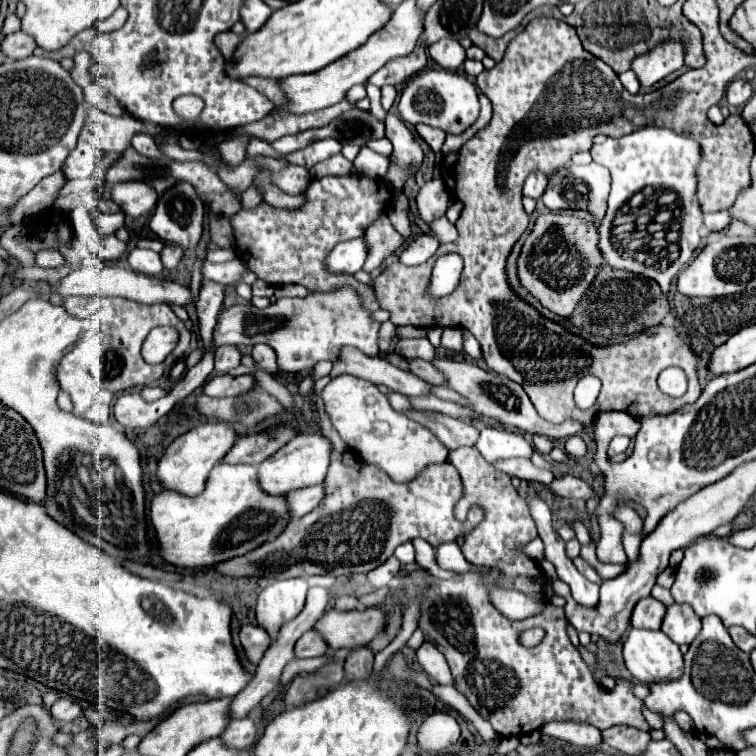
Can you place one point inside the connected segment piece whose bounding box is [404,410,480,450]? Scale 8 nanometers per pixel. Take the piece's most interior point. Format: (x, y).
(454, 433)

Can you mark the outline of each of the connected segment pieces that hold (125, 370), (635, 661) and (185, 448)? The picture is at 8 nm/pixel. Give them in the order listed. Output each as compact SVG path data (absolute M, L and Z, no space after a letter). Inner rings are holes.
M70 296L64 298L64 308L74 314L78 312L78 318L90 318L94 322L94 332L86 332L58 366L60 388L70 396L94 394L94 388L120 394L132 386L150 386L154 380L162 378L164 372L170 370L190 346L190 332L186 330L184 322L176 318L168 304L140 304L116 296ZM156 326L174 326L180 332L180 342L162 364L150 366L142 362L140 348L148 332Z
M630 628L624 638L624 664L636 680L648 686L658 684L658 682L678 680L684 672L684 660L682 660L680 648L660 630L652 632L652 630Z
M206 422L202 426L196 426L194 430L178 436L162 454L156 468L156 478L162 486L162 490L174 490L182 496L198 496L204 490L206 478L216 462L232 448L236 440L236 432L228 424L218 422Z

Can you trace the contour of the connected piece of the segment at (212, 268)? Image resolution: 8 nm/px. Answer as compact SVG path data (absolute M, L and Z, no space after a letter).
M236 258L232 262L224 262L224 264L212 264L208 260L202 262L202 278L206 280L212 280L212 282L218 282L218 284L224 284L224 286L230 286L234 282L238 282L244 274L244 264Z

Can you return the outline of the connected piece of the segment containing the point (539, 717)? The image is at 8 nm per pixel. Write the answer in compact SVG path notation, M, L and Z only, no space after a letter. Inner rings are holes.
M474 572L462 574L460 582L444 582L444 584L432 584L432 588L422 598L422 612L420 612L420 626L426 634L426 640L434 642L436 648L446 656L448 666L454 676L456 690L460 690L468 702L492 724L492 728L500 736L524 736L538 728L542 728L548 722L584 722L598 730L606 730L616 724L632 726L644 732L650 732L652 728L642 716L642 700L634 696L632 680L618 678L612 692L606 692L600 688L586 662L582 660L578 648L570 642L566 634L566 618L564 610L556 606L546 606L546 610L540 616L526 618L522 622L508 620L502 616L490 602L486 586L488 580L482 580ZM540 626L546 630L544 640L534 648L524 648L518 642L518 634L526 628Z

